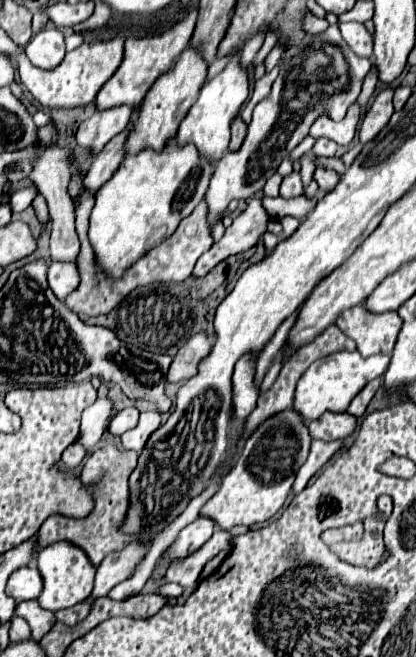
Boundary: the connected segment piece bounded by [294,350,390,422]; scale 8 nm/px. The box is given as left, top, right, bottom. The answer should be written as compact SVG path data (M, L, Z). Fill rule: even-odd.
M334 352L326 358L316 360L306 374L298 380L296 386L296 396L294 396L294 410L298 410L306 422L320 418L326 410L332 412L342 412L348 408L352 398L376 376L382 376L386 372L386 366L390 362L390 356L386 354L376 354L364 358L358 352Z

